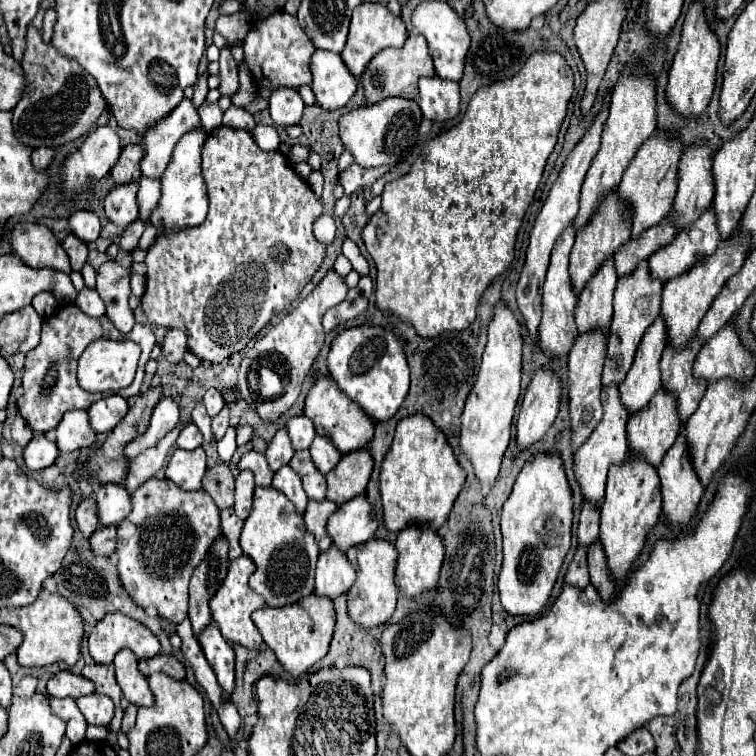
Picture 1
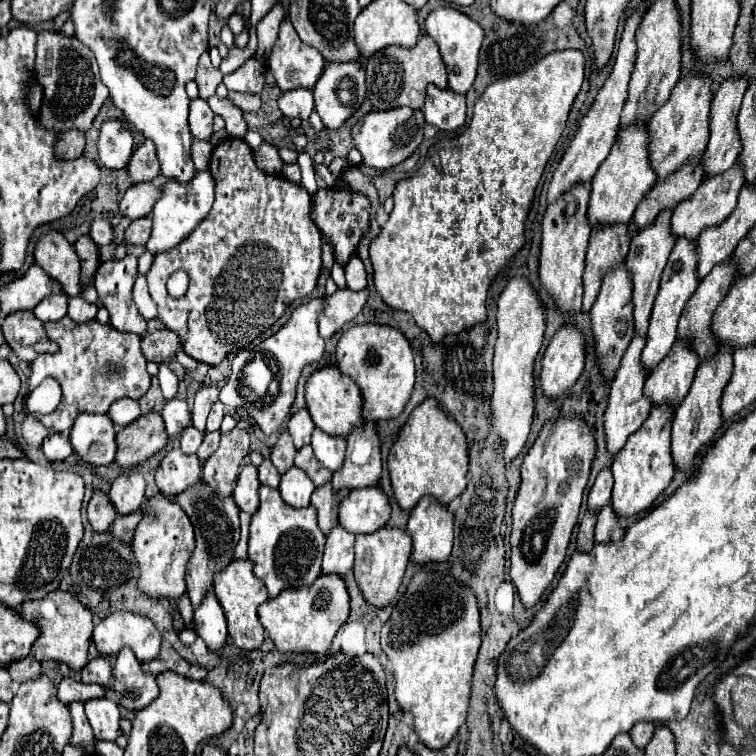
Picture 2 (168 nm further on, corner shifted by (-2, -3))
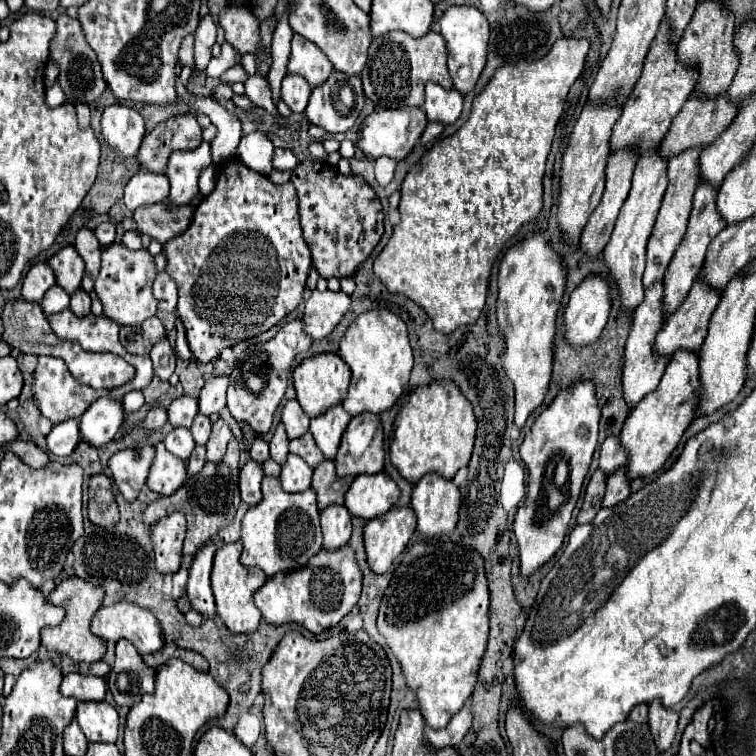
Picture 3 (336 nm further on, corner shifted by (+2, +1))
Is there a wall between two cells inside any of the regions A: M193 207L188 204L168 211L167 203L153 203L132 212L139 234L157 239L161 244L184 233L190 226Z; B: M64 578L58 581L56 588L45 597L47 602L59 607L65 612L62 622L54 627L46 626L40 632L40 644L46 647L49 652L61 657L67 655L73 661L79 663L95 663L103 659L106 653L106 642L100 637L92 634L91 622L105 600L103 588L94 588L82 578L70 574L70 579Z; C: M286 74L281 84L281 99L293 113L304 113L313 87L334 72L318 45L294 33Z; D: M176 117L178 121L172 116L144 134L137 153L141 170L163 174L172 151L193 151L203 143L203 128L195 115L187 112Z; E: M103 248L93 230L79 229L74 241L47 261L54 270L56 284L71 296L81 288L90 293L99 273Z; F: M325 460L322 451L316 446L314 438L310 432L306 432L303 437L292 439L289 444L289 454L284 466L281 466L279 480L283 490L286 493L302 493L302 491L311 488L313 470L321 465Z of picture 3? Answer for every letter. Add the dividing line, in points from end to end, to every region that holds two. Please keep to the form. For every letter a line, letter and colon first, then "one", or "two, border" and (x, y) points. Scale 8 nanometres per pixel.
A: one
B: one
C: two, border (287, 76), (298, 74), (312, 88)
D: one
E: two, border (72, 242), (85, 265), (84, 276), (80, 284), (81, 287)
F: two, border (289, 453), (292, 452), (299, 456), (312, 470)

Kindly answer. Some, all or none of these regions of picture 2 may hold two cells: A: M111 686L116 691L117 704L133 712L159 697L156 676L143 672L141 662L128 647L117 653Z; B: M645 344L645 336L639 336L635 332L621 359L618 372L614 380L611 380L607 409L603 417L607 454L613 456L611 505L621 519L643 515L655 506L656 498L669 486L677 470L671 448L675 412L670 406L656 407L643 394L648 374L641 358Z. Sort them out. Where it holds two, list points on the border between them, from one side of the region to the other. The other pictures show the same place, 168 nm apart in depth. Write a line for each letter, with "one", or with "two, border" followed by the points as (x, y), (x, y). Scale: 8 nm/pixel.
A: one
B: two, border (653, 404), (649, 409), (646, 419), (614, 456)

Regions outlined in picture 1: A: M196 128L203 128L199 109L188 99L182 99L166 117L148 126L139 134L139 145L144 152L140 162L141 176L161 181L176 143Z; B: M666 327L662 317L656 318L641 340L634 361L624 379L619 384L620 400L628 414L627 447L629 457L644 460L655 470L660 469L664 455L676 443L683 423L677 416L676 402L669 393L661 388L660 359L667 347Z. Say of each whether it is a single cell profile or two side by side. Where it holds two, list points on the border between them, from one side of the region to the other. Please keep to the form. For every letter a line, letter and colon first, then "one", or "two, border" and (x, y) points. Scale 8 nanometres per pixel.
A: one
B: two, border (660, 386), (648, 403), (638, 413), (629, 417)

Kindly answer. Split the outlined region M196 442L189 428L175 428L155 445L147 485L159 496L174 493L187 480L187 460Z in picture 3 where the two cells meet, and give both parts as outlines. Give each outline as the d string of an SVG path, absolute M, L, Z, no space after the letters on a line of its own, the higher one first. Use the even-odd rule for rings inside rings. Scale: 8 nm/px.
M185 427L173 429L165 436L163 443L170 453L180 457L184 462L189 460L196 446L190 429Z
M163 441L155 445L154 460L149 469L147 485L159 496L174 493L187 480L187 462L174 456Z

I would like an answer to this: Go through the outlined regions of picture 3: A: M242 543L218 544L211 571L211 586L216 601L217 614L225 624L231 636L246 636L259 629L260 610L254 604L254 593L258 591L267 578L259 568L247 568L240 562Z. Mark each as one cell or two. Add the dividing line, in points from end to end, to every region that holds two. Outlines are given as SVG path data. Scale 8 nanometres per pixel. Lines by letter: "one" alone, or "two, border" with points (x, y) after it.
A: one

